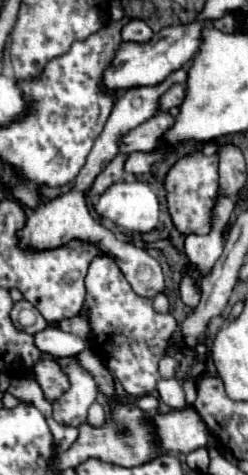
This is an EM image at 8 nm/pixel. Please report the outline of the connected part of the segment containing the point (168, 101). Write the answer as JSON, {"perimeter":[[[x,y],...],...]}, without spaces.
{"perimeter":[[[173,84],[161,98],[159,98],[159,112],[169,112],[169,108],[179,106],[185,98],[185,86]]]}

